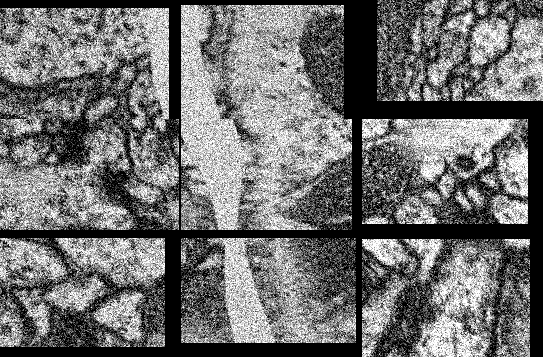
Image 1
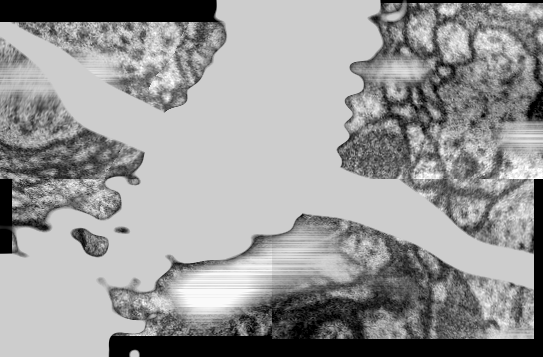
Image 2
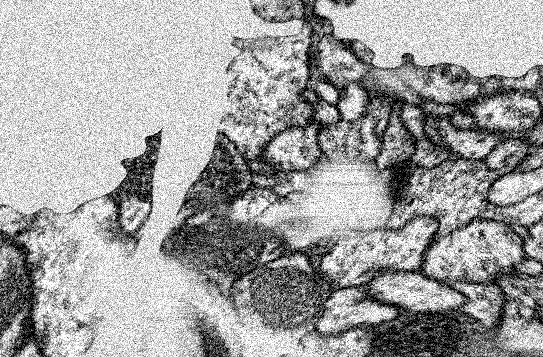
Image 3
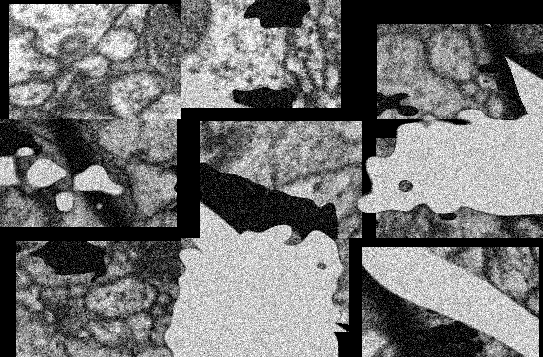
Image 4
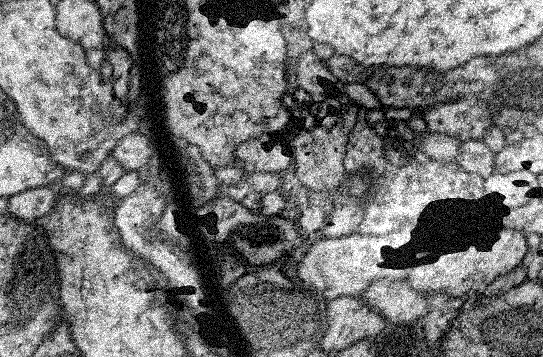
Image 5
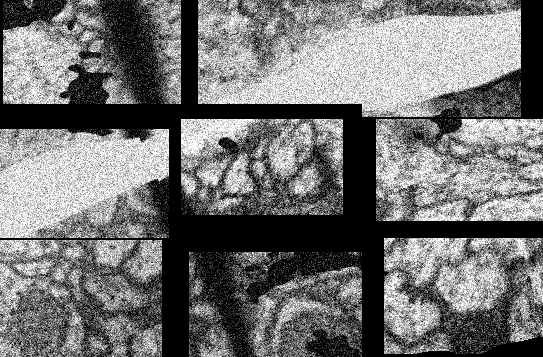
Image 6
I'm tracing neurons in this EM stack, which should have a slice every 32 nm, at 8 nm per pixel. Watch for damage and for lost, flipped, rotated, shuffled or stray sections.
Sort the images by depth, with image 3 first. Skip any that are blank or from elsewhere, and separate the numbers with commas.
3, 5, 1, 4, 2, 6

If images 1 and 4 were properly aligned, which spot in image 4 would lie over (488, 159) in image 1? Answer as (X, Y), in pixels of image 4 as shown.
(41, 44)

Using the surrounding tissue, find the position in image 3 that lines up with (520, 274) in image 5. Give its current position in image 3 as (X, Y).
(534, 263)

